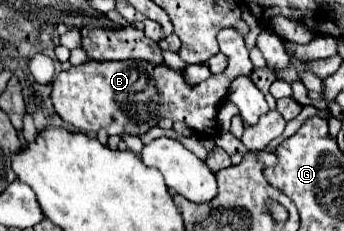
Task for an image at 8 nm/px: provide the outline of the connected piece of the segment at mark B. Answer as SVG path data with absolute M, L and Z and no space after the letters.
M224 29L218 33L218 43L220 43L220 51L228 57L228 67L218 75L210 75L206 81L198 83L196 87L190 87L184 81L182 73L168 69L164 63L152 65L146 61L90 61L80 67L70 67L68 71L62 71L52 83L54 109L64 119L64 123L74 125L78 131L88 133L88 135L98 133L98 129L102 129L102 127L108 131L108 135L122 135L122 133L138 135L138 133L144 133L146 129L154 127L160 119L168 117L172 121L184 121L198 135L212 137L218 131L216 115L218 115L218 109L220 109L224 97L228 95L230 83L240 75L250 75L254 69L254 65L248 57L248 49L244 47L244 37L240 37L232 29Z

